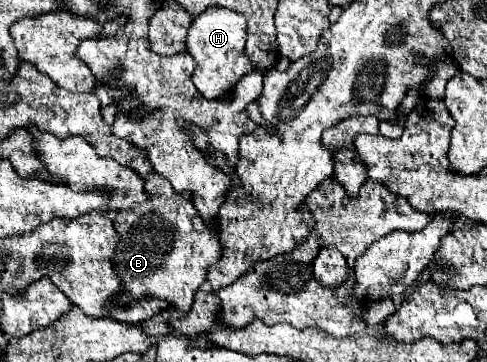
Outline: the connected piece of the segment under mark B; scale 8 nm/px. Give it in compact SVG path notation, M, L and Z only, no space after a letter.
M159 174L145 178L145 192L147 200L143 204L131 210L119 210L113 218L113 226L119 234L113 262L123 288L111 302L115 302L115 306L125 306L141 298L161 298L169 302L171 306L163 312L135 324L147 336L167 336L173 334L169 326L171 316L185 316L191 310L193 296L203 284L207 270L221 258L221 246L219 234L203 224L191 202L191 194L175 192Z

